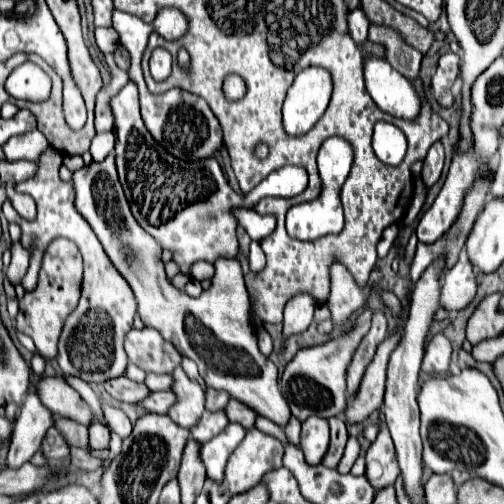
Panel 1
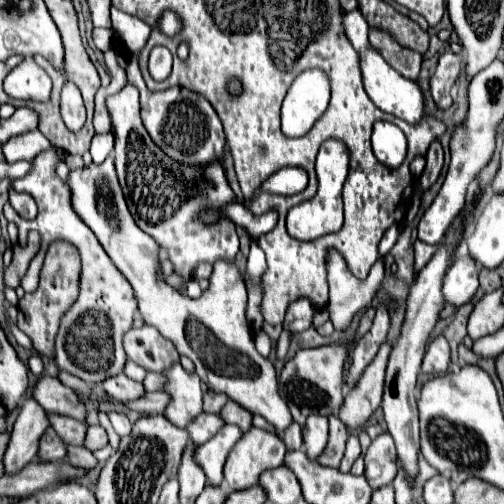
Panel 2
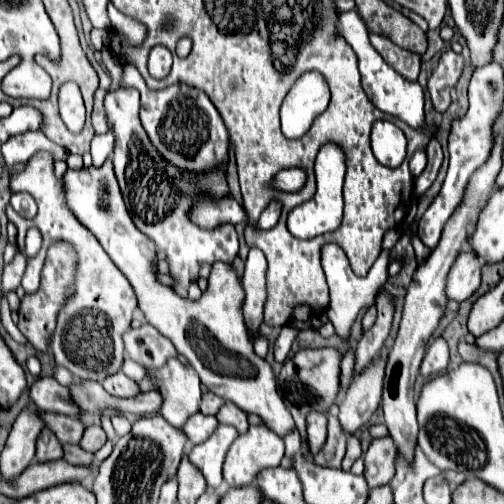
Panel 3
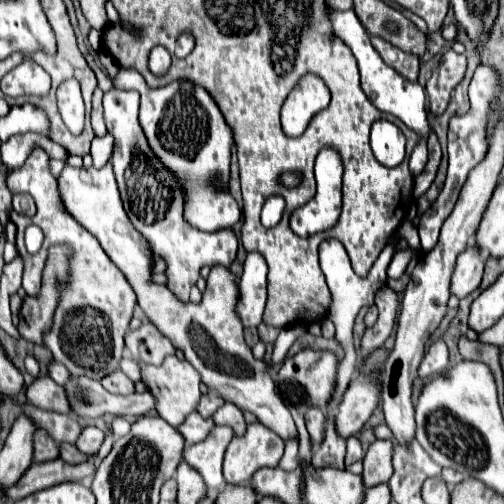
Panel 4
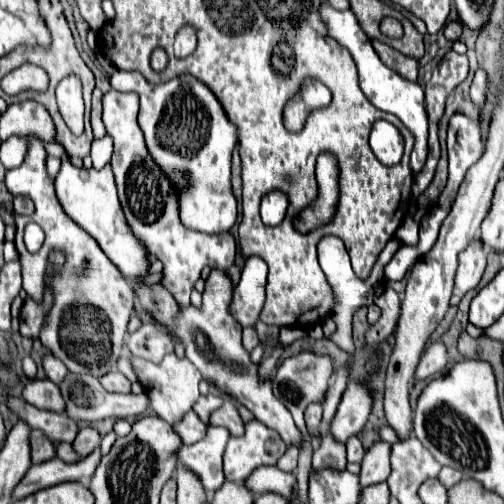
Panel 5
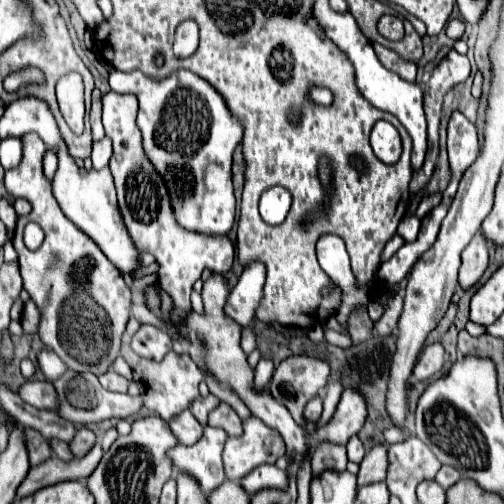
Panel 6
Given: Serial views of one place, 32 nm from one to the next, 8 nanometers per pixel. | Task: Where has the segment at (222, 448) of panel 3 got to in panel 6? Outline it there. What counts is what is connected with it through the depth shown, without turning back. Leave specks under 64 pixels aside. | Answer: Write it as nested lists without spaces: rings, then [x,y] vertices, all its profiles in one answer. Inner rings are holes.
[[[204,426],[202,438],[192,446],[176,444],[168,450],[172,466],[180,474],[192,476],[204,494],[210,494],[224,482],[222,450],[226,442],[226,432],[220,428]]]

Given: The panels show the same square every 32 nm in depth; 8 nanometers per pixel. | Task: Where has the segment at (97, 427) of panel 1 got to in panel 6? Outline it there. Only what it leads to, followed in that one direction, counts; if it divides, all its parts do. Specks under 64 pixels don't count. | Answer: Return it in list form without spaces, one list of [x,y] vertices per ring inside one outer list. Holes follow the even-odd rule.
[[[80,428],[80,430],[76,432],[76,436],[72,438],[72,442],[70,442],[70,452],[72,452],[72,456],[74,456],[74,458],[84,456],[84,452],[88,452],[88,450],[94,446],[94,442],[96,442],[96,434],[94,434],[92,430],[88,430],[88,428]]]

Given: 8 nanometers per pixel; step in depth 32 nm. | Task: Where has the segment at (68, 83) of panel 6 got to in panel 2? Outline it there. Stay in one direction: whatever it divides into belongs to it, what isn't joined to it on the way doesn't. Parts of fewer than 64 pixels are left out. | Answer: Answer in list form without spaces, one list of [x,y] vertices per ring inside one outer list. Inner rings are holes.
[[[74,82],[64,84],[60,97],[60,110],[64,123],[69,130],[76,132],[86,122],[86,108],[80,90]]]

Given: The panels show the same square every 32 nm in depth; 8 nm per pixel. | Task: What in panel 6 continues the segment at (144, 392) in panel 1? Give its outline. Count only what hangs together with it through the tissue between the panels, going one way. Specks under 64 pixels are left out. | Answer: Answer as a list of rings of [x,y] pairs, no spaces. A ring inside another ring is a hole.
[[[104,372],[98,376],[100,378],[100,384],[106,388],[106,390],[112,390],[112,392],[126,392],[128,388],[128,380],[116,372]]]

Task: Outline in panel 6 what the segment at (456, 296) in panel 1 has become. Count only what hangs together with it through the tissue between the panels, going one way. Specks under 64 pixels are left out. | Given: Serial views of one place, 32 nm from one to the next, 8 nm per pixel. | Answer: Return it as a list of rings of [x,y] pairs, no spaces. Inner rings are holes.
[[[478,232],[462,252],[462,266],[458,276],[460,290],[474,286],[484,274],[486,266],[488,266],[488,240],[484,240],[484,234]]]

